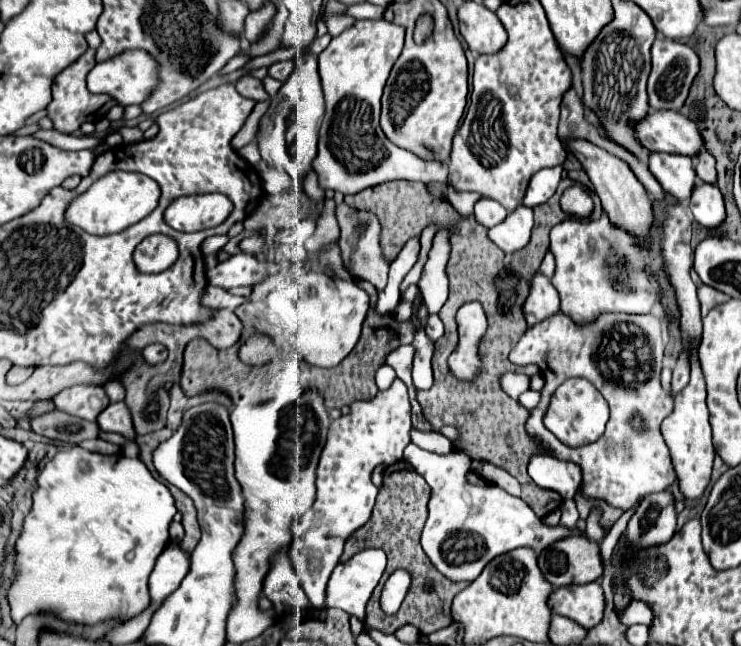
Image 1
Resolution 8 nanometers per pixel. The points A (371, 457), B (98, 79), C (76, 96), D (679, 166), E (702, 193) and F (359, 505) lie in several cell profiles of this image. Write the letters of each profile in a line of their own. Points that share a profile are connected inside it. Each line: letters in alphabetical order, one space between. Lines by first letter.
A F
B
C
D
E

